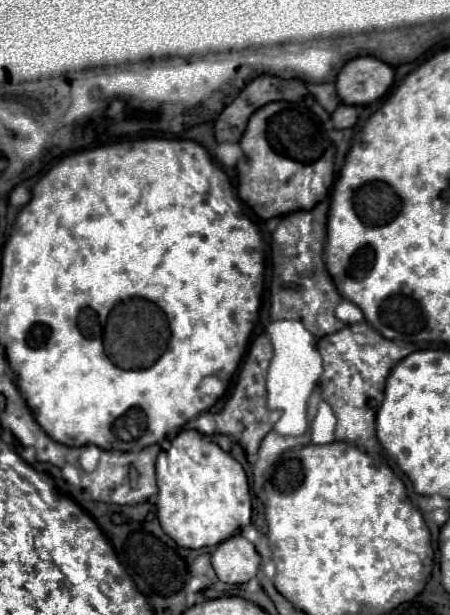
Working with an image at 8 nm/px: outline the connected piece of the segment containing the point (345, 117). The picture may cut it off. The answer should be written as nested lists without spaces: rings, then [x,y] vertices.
[[[341,104],[341,106],[331,114],[331,120],[333,120],[333,124],[335,124],[337,130],[355,126],[355,122],[357,122],[355,106],[345,106],[345,104]]]

